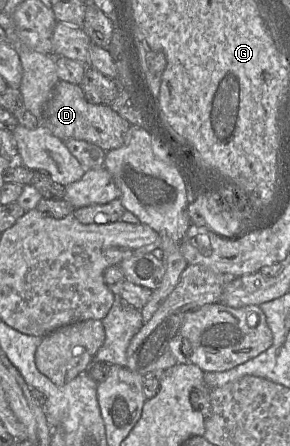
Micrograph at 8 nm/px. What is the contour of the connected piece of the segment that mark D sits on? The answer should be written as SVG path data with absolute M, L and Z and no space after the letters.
M59 81L55 86L41 118L41 126L62 141L83 140L104 151L120 148L127 140L130 123L116 113L110 105L89 103L79 85Z

